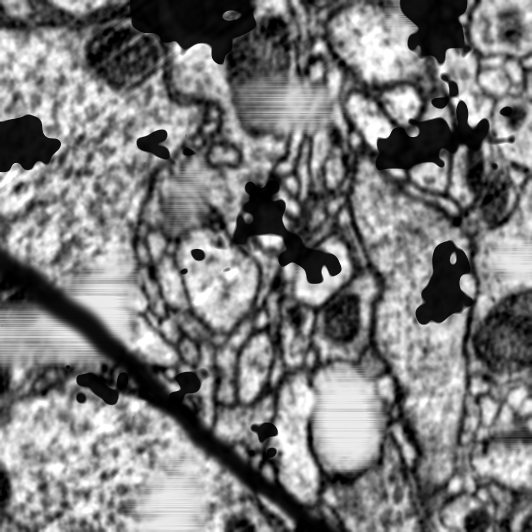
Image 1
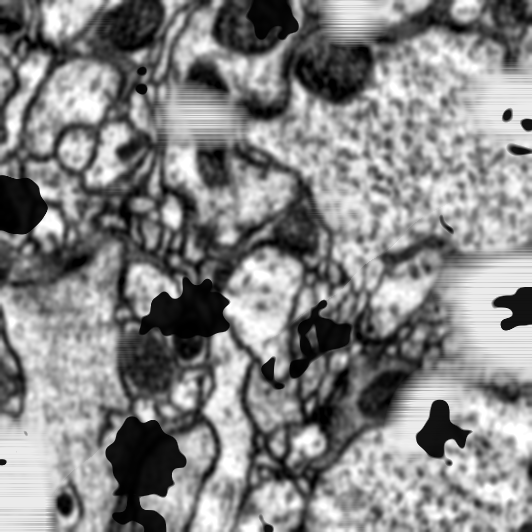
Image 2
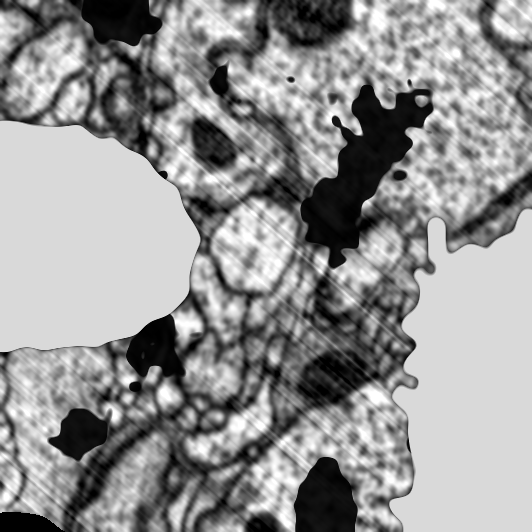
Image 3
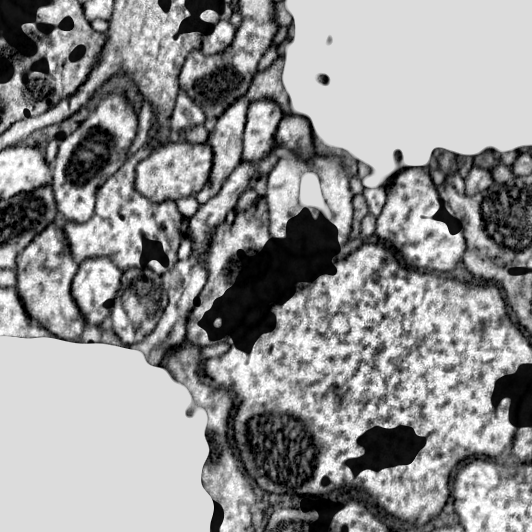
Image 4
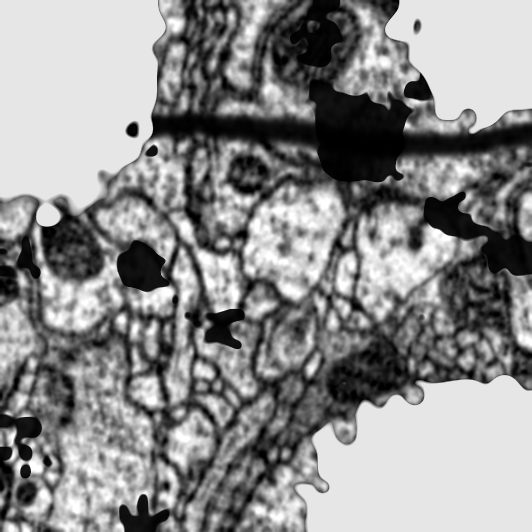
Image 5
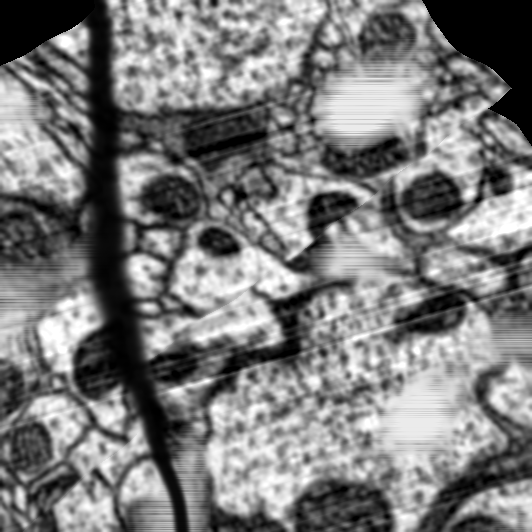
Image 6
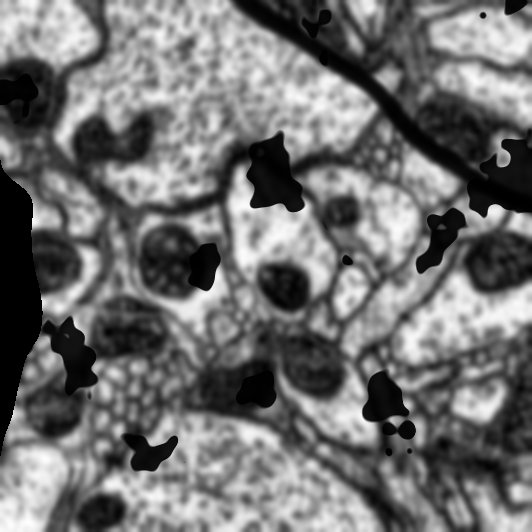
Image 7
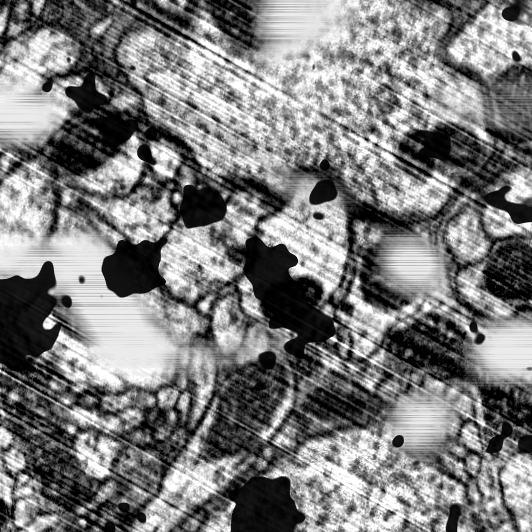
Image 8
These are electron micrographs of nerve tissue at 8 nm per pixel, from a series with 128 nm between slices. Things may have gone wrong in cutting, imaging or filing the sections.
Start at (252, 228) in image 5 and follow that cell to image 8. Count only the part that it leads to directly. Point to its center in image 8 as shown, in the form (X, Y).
(303, 251)

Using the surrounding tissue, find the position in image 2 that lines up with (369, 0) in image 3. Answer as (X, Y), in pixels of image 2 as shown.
(379, 45)

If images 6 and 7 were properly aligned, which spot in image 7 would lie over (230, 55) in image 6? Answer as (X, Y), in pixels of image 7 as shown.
(192, 464)

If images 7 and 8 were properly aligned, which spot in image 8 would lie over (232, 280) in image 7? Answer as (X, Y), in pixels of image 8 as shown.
(337, 301)

